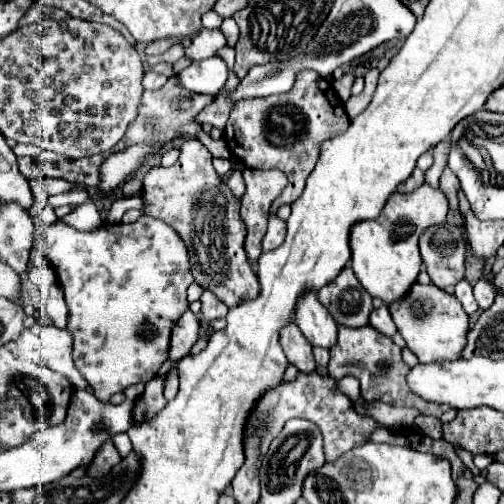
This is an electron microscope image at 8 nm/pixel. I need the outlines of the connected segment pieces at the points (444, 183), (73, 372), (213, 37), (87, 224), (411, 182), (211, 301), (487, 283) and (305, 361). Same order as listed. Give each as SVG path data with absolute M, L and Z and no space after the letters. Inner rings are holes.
M445 168L445 172L441 174L439 190L447 196L447 200L449 200L449 210L457 210L457 206L459 206L459 202L457 202L459 180L457 180L457 176L453 176L453 172L449 172L447 168Z
M35 324L21 332L17 346L25 358L63 374L77 390L85 390L89 386L73 364L73 336L69 336L67 330Z
M203 28L193 36L193 42L189 48L185 48L185 58L189 60L201 60L214 56L218 50L226 46L226 38L222 36L220 29Z
M87 200L85 204L77 206L71 214L67 214L63 218L65 224L77 228L77 230L83 230L83 232L91 232L91 230L97 230L103 222L101 222L101 216L97 214L97 208L91 200Z
M417 170L417 172L413 172L413 176L411 176L411 178L401 186L401 188L397 188L397 192L399 192L399 194L413 192L413 190L419 188L423 182L425 182L425 172L423 172L423 170Z
M205 290L203 296L201 296L201 302L203 302L203 308L201 308L201 318L221 318L225 316L225 312L229 310L221 300L217 300L217 296L213 296L213 292Z
M483 276L483 278L473 286L473 292L475 292L475 298L477 298L481 310L489 308L489 306L493 304L493 300L495 300L495 294L497 294L497 292L495 292L495 286L493 286L493 282L491 282L489 276Z
M289 324L285 332L281 332L281 346L285 356L293 366L297 366L299 372L311 374L315 372L315 360L313 360L313 350L311 344L301 336L301 330L295 324Z

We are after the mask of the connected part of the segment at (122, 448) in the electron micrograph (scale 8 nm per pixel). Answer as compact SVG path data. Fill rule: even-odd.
M117 434L117 436L113 438L113 444L115 444L117 452L121 454L121 458L125 458L125 456L131 452L131 440L129 440L127 434Z

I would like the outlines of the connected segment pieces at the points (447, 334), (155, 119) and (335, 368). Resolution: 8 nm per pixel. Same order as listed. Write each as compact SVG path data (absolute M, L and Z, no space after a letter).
M415 284L409 296L405 296L401 304L391 304L389 310L399 328L399 334L407 342L407 348L419 358L419 362L431 364L431 362L445 362L445 360L461 358L461 352L467 344L465 336L469 332L469 316L465 314L465 310L461 308L459 300L453 294L433 284L429 286Z
M169 78L167 84L161 88L161 90L155 90L155 92L143 92L143 98L141 98L141 104L139 104L139 110L137 110L137 118L129 124L123 140L115 146L117 150L125 150L133 144L153 144L153 142L159 142L161 146L169 146L173 140L177 138L185 138L185 136L191 136L191 138L197 138L201 140L209 152L215 156L215 158L229 158L231 156L231 150L227 146L227 142L215 142L209 132L203 132L201 124L195 122L197 114L209 106L211 102L215 100L215 96L205 96L205 94L193 94L189 90L185 90L179 82L179 78Z
M371 326L363 328L339 328L339 340L337 348L331 350L331 362L329 362L329 376L335 380L341 380L343 376L355 376L361 382L361 398L369 404L373 402L385 402L391 406L411 406L421 410L425 416L441 416L451 406L449 404L433 404L425 402L421 396L409 390L407 386L407 374L409 366L401 358L401 348L387 336L381 336Z

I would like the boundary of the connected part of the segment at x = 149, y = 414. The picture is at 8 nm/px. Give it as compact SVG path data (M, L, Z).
M153 378L145 384L145 392L143 396L137 400L135 408L139 414L135 414L135 422L143 422L153 418L153 414L157 414L163 406L165 406L165 398L163 398L163 386L159 378Z

